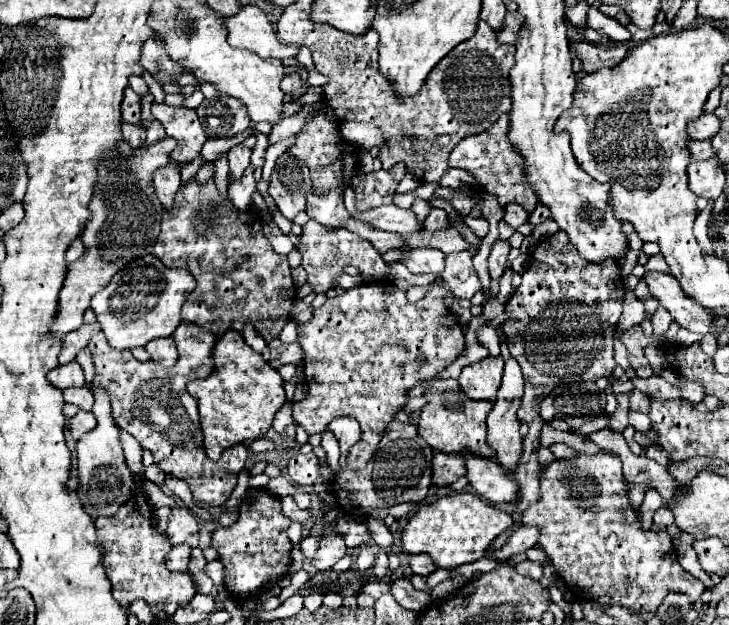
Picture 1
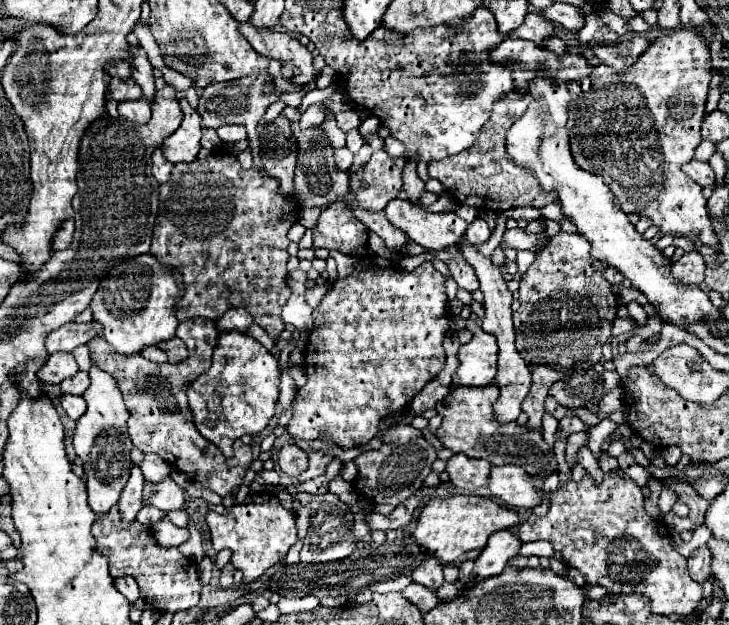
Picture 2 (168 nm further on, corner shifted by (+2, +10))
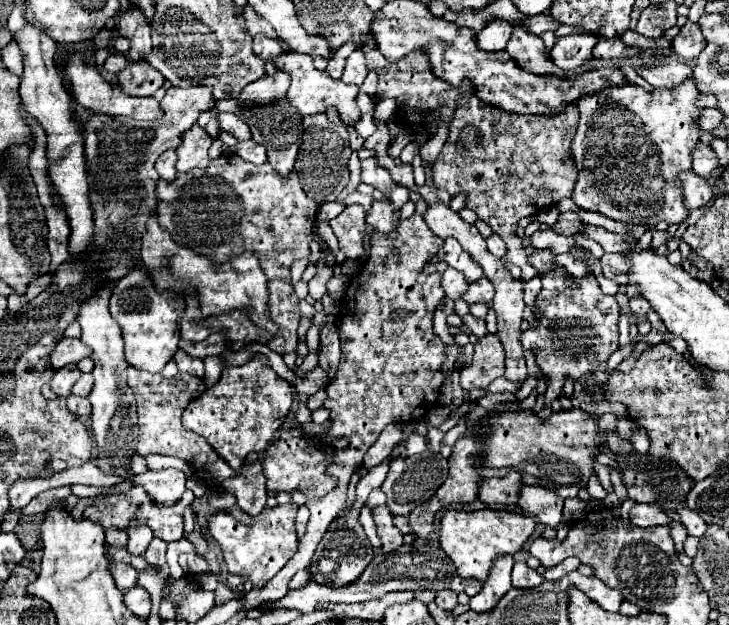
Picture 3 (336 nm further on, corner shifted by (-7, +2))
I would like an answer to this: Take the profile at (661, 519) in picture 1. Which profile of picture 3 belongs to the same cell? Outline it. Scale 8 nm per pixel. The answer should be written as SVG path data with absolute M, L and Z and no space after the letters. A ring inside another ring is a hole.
M682 507L682 509L678 511L678 515L680 515L684 527L688 529L688 535L692 535L692 537L702 537L702 535L704 535L706 527L704 527L704 521L700 519L700 515L698 515L696 511L692 511L692 509L688 509L688 507Z

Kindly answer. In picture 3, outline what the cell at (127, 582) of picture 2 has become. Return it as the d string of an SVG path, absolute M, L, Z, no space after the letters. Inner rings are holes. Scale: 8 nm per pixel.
M110 561L108 569L110 569L112 577L114 577L116 587L118 587L122 593L126 593L128 589L132 589L132 587L136 585L136 575L138 575L138 573L136 573L136 569L134 569L132 565Z

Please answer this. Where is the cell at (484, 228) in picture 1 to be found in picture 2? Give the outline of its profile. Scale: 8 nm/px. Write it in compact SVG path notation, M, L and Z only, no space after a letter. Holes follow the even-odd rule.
M477 217L465 231L465 239L469 241L469 245L481 245L489 239L489 235L491 235L491 229L481 217Z

